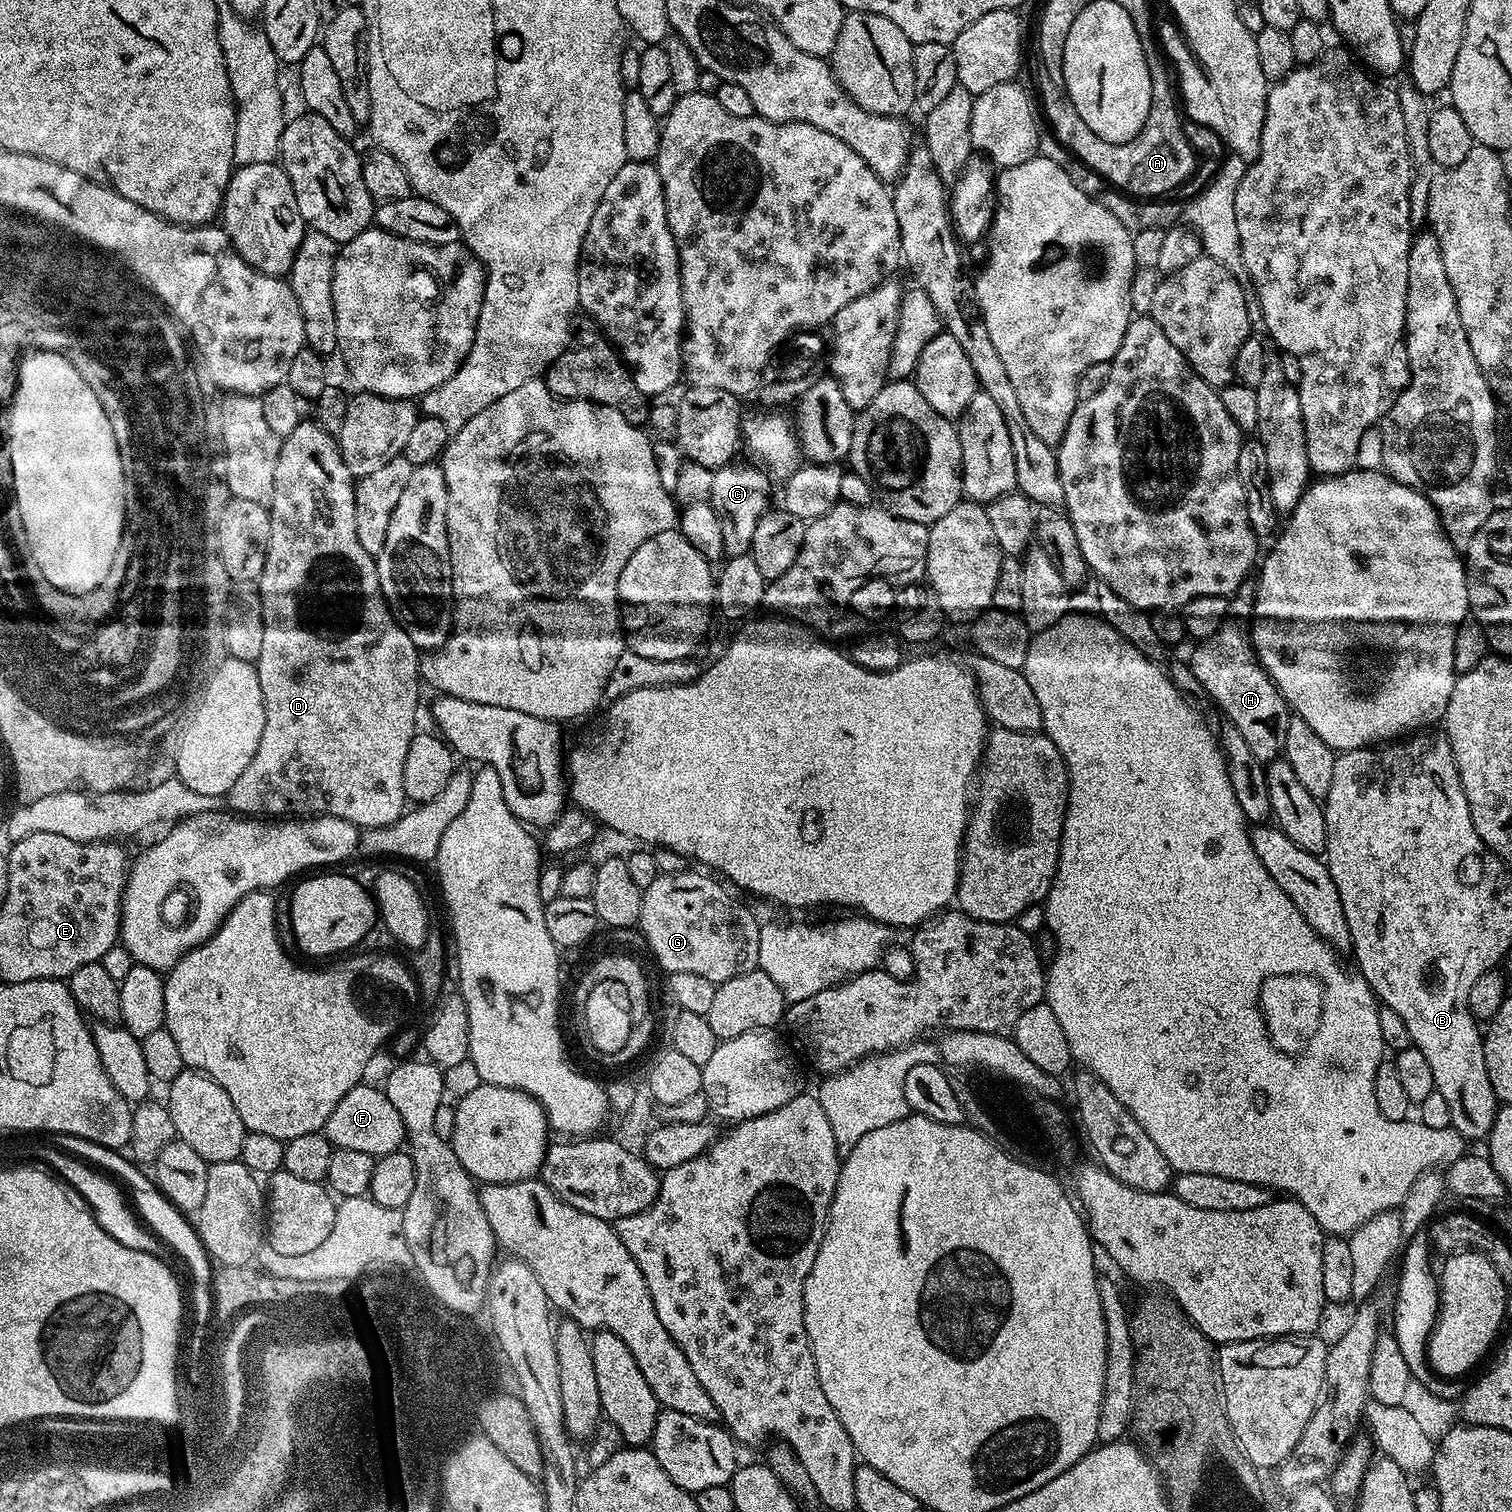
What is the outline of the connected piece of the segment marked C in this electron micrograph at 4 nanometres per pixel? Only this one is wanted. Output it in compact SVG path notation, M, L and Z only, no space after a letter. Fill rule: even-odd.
M733 462L714 471L714 483L710 485L708 503L714 506L718 522L722 522L722 546L725 557L747 556L754 542L754 529L769 511L768 491L774 487L767 472L755 463L740 464Z

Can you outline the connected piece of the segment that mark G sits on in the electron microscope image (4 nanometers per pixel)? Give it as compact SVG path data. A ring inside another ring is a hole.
M703 871L670 872L658 874L650 886L643 889L640 898L640 915L638 926L641 934L652 951L652 956L664 967L665 973L698 974L702 978L710 978L716 985L730 978L738 978L738 974L746 974L758 966L758 938L761 921L744 904L739 904L719 879L711 880Z

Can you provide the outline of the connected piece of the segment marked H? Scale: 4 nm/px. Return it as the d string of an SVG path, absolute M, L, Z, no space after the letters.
M1255 583L1241 584L1240 589L1232 593L1228 602L1228 615L1232 618L1224 620L1222 626L1218 626L1218 630L1214 634L1210 634L1210 638L1199 641L1195 645L1196 649L1192 652L1190 667L1194 678L1198 678L1203 695L1208 695L1228 715L1225 716L1227 723L1234 725L1238 734L1242 734L1246 746L1250 746L1250 750L1254 750L1254 758L1258 758L1261 762L1271 762L1283 753L1286 746L1286 729L1290 727L1290 709L1282 698L1282 694L1274 686L1272 679L1264 672L1260 659L1256 656L1249 625L1245 621L1243 624L1242 621L1235 620L1235 616L1251 617L1255 601Z

